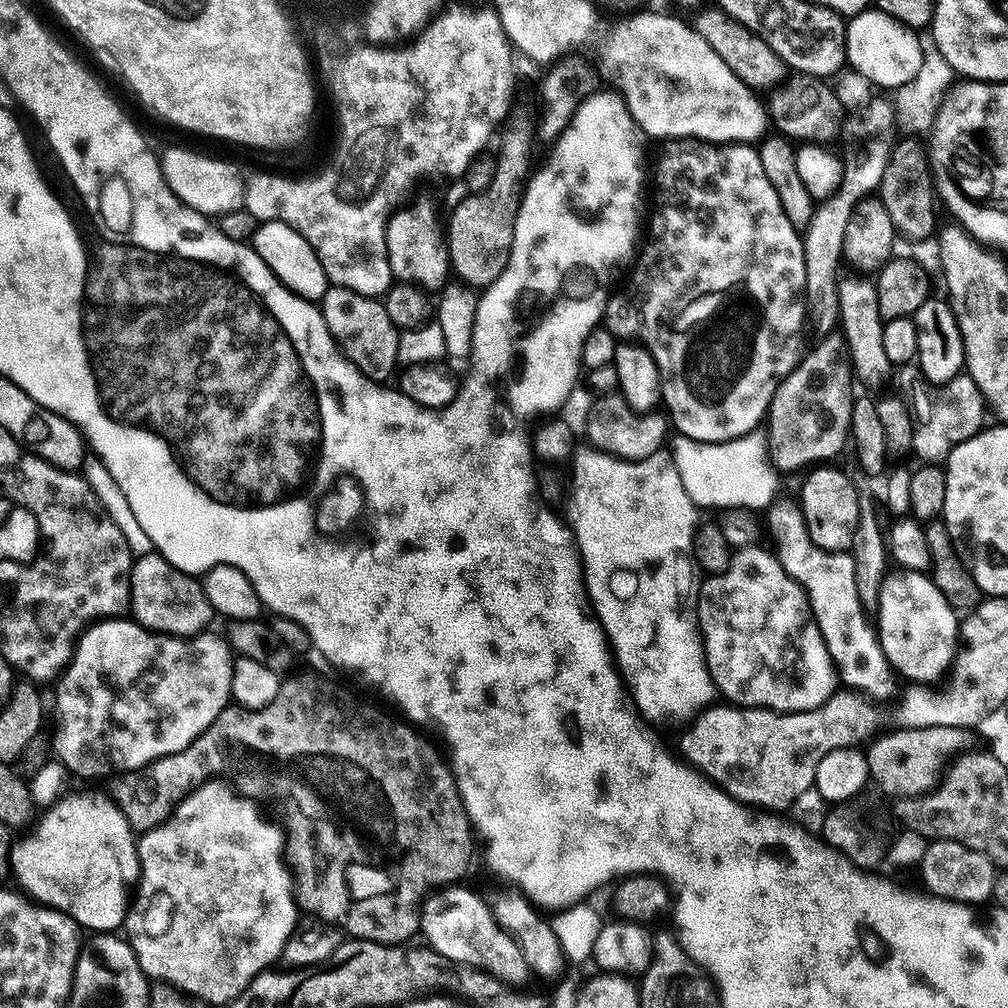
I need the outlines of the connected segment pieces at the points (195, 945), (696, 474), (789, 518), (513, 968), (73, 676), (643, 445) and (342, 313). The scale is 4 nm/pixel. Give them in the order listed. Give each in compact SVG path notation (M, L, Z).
M212 780L194 788L177 804L168 819L139 837L136 853L140 859L140 878L128 905L128 915L124 917L122 932L128 945L136 952L138 966L149 981L172 984L180 992L185 992L193 1000L199 1000L205 1005L226 1006L234 998L238 998L238 994L242 994L246 986L250 986L250 982L258 973L269 971L275 965L272 963L283 957L286 942L298 927L296 921L298 905L294 895L292 874L283 857L284 834L279 823L271 819L260 820L261 809L251 799L240 795L234 788L233 790L226 788L222 783L224 782L220 780Z
M763 431L747 432L745 436L717 444L700 444L694 438L676 434L671 437L670 451L678 475L682 477L682 486L686 486L686 494L690 494L697 509L764 510L777 499L781 477L770 459L769 439Z
M777 499L767 509L766 515L768 515L766 532L772 535L773 545L771 544L771 547L774 549L774 554L779 558L780 564L786 570L786 574L790 574L790 578L797 580L804 588L804 591L808 593L808 601L812 607L812 620L818 626L822 638L826 642L826 648L830 650L830 656L836 666L839 679L843 683L845 680L848 683L845 685L849 689L863 692L869 697L873 697L875 692L886 692L891 697L897 689L897 677L894 675L894 669L888 664L886 654L882 650L877 629L873 625L871 628L866 620L868 618L862 602L858 598L858 585L854 583L854 562L851 555L848 552L827 552L819 548L806 530L803 510L795 499Z
M449 886L443 890L435 891L424 902L420 916L420 932L422 936L428 939L429 946L438 955L453 960L451 962L453 965L465 964L498 978L503 984L524 986L528 978L530 979L530 971L526 959L523 958L522 950L519 948L519 942L497 922L489 901L484 901L478 893L471 892L470 889L464 887Z
M105 618L88 625L80 633L76 641L76 649L72 652L72 661L68 667L60 673L55 681L56 687L56 716L60 722L56 742L54 741L54 754L61 764L68 767L69 773L76 776L96 776L100 772L100 764L104 768L117 768L120 774L131 774L139 768L145 768L147 764L154 763L158 758L176 754L178 750L184 750L190 746L222 714L224 708L229 707L232 700L232 666L234 653L228 647L227 639L223 635L208 636L209 634L192 635L190 637L161 635L142 625L137 624L132 618Z
M619 394L596 396L593 401L592 409L588 412L587 443L591 447L598 449L600 452L608 452L611 456L616 456L619 460L650 458L650 454L659 452L665 447L666 441L670 436L670 421L663 411L636 412L624 401L624 397Z
M329 287L322 301L324 321L330 334L340 345L341 352L360 369L363 376L384 382L392 371L397 371L398 338L401 329L390 322L383 303L375 296L363 296L349 288Z

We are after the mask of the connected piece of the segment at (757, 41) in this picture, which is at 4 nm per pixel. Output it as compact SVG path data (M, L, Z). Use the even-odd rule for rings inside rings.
M719 7L712 8L699 13L701 16L694 20L694 27L702 38L706 38L706 42L710 42L710 46L714 46L714 54L718 54L718 58L722 58L722 62L726 62L726 66L730 66L730 70L734 70L734 74L738 74L738 78L742 78L742 82L746 82L746 86L757 93L779 89L789 79L788 64L782 62L782 58L778 58L778 54L774 54L774 50L770 50L770 46L766 46L758 34L742 26L742 22L730 18Z

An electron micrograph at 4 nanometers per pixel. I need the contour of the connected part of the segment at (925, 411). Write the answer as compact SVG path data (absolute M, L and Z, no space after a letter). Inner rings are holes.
M916 374L908 384L908 396L911 414L914 417L913 448L921 461L940 464L947 461L948 455L962 442L974 438L986 424L986 405L983 394L978 390L974 378L961 374L950 378L945 384L931 384L923 376ZM928 420L928 424L924 424ZM924 432L924 436L920 436Z

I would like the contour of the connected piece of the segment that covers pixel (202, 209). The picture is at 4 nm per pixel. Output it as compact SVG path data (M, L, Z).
M168 148L160 156L160 169L168 189L188 208L209 218L219 218L244 206L245 177L228 160L203 156L192 148Z

